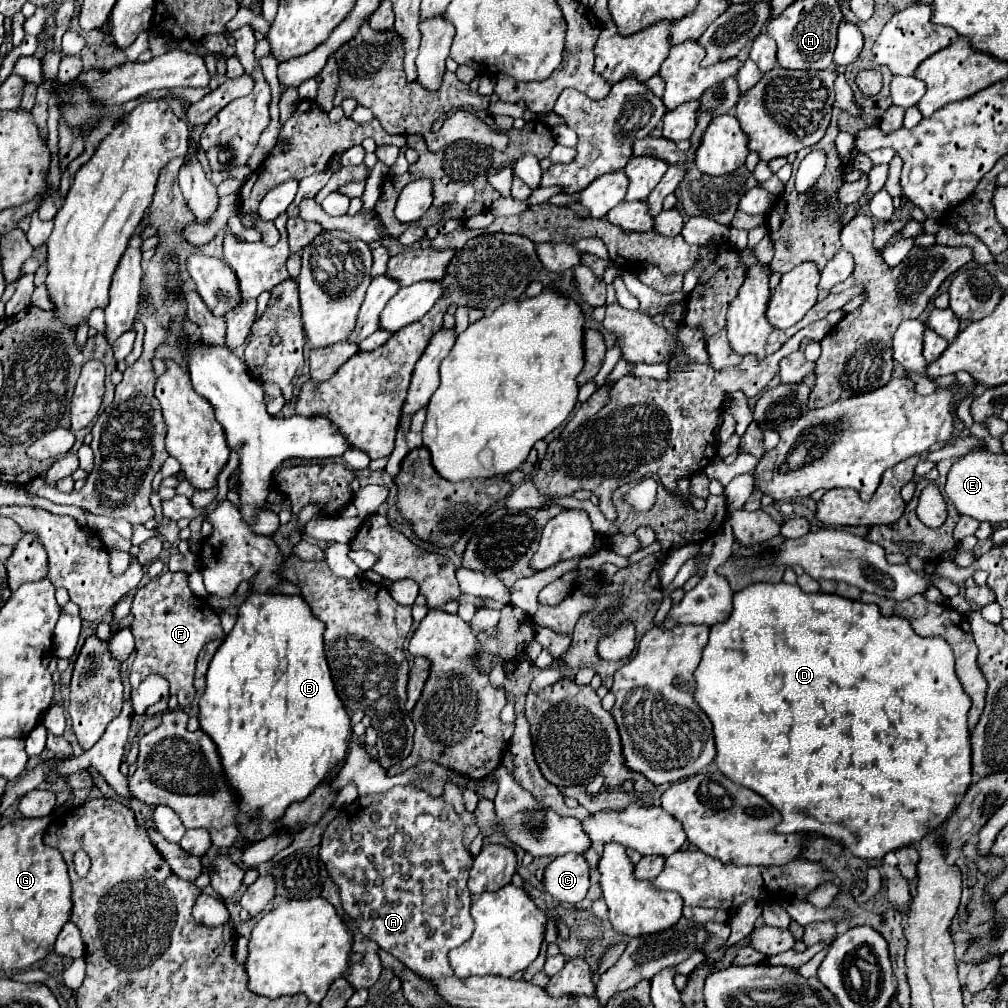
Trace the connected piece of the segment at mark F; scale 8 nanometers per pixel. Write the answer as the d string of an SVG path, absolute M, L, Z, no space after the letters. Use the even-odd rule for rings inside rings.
M164 572L146 586L138 588L132 604L132 634L136 638L136 658L130 668L130 684L136 686L144 676L156 672L170 682L170 694L178 696L178 704L190 706L194 700L194 666L198 652L216 636L224 636L220 616L206 598L194 596L188 588L184 572Z

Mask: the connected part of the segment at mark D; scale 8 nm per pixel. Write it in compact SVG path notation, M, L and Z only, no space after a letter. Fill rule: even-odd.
M778 582L778 584L750 584L748 588L744 588L742 592L736 592L734 594L734 610L730 614L730 618L724 622L724 624L718 624L718 626L712 626L710 630L710 640L708 640L708 646L704 648L704 654L702 654L702 662L700 666L696 668L696 702L700 704L700 708L708 714L708 718L712 720L714 724L714 740L716 740L716 766L718 770L728 776L732 782L740 784L740 786L746 786L754 792L758 792L760 796L764 796L780 814L782 814L782 822L776 826L778 832L804 832L804 834L820 834L820 836L826 836L830 840L836 840L840 842L842 846L846 846L854 856L858 858L876 858L876 860L882 860L884 854L888 852L894 852L898 848L904 848L904 846L912 846L916 842L920 842L928 832L936 830L942 822L948 820L948 816L956 810L960 798L966 794L966 790L970 788L972 784L972 748L970 748L970 730L968 730L968 710L970 710L970 700L968 696L964 696L964 690L960 686L960 680L954 672L954 654L952 654L952 648L946 644L944 638L922 638L918 636L912 626L908 624L908 620L904 618L898 618L898 616L880 616L880 608L876 604L864 604L864 602L858 602L858 600L848 600L848 598L842 598L842 596L832 596L832 594L822 594L822 592L814 592L814 594L806 594L802 592L798 586L792 586L792 584L784 584L784 582Z

